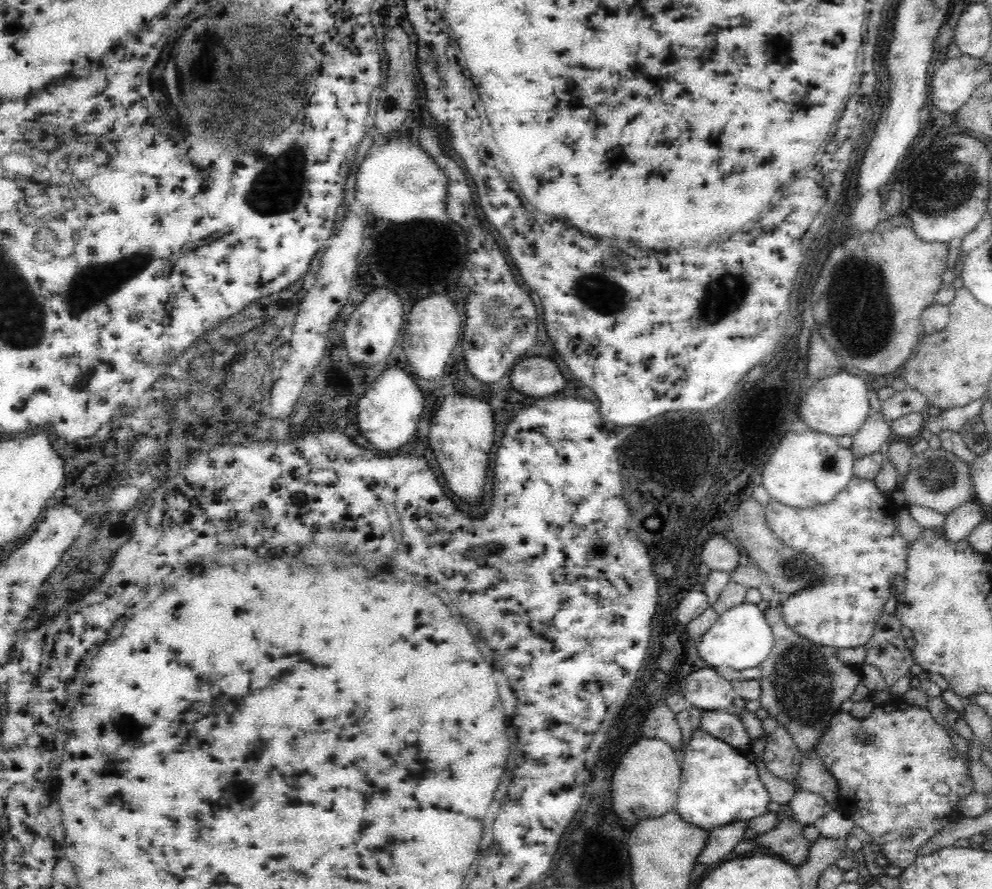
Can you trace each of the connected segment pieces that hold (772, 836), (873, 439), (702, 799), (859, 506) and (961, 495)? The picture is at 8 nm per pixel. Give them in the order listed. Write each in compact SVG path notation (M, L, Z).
M776 812L778 824L766 833L750 834L758 846L769 848L776 856L798 868L808 860L810 841L803 835L803 826L794 816Z
M880 410L870 412L866 422L862 424L860 430L852 438L851 452L855 459L879 452L884 443L893 440L891 426L883 419Z
M698 729L689 736L680 757L681 784L675 811L684 821L710 830L769 812L770 793L758 775L756 763L748 761L741 750Z
M854 477L836 497L827 504L813 508L792 508L776 500L765 506L765 518L770 529L784 544L808 553L818 562L825 578L814 587L790 595L780 607L784 622L796 634L820 646L856 648L868 642L878 615L891 596L890 584L893 575L904 578L907 567L908 541L896 530L893 517L898 507L880 493L872 480Z
M942 448L926 449L912 456L901 490L908 501L908 506L912 504L924 506L940 514L948 515L954 508L958 508L960 504L968 502L974 496L971 466L952 452Z

